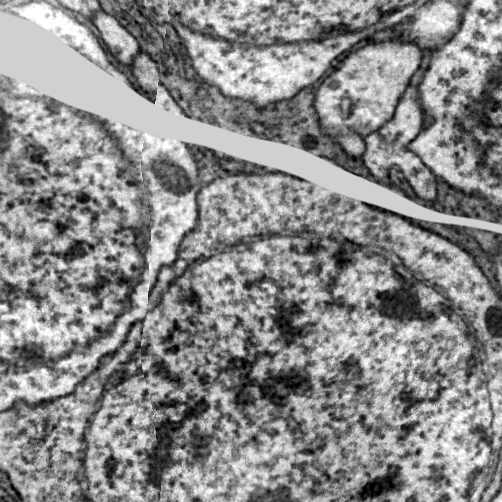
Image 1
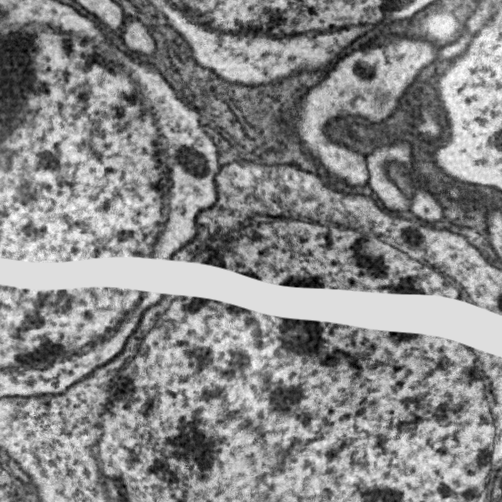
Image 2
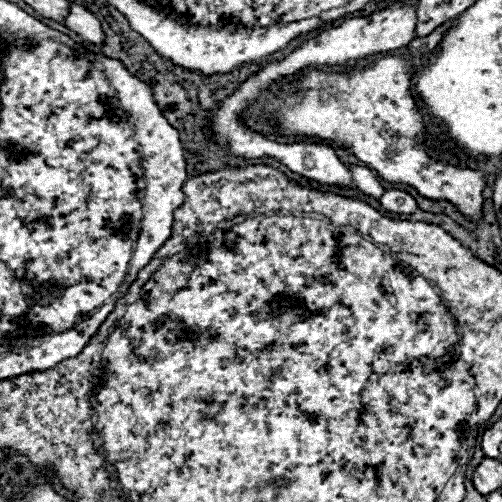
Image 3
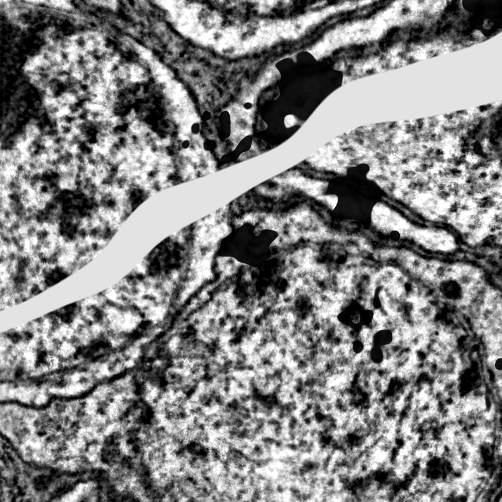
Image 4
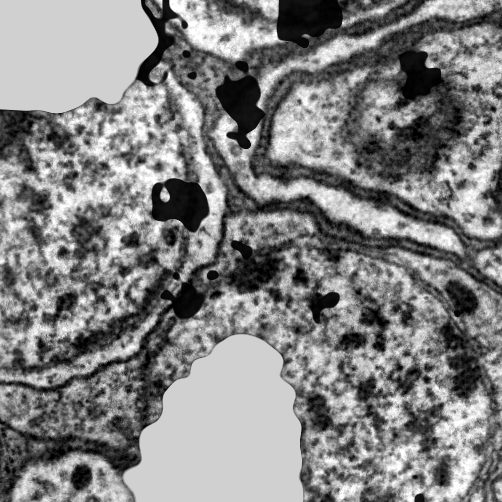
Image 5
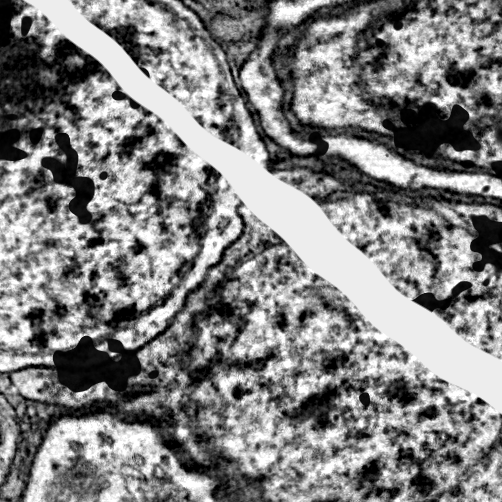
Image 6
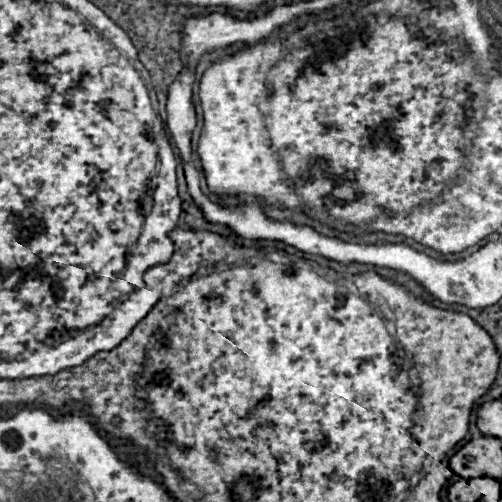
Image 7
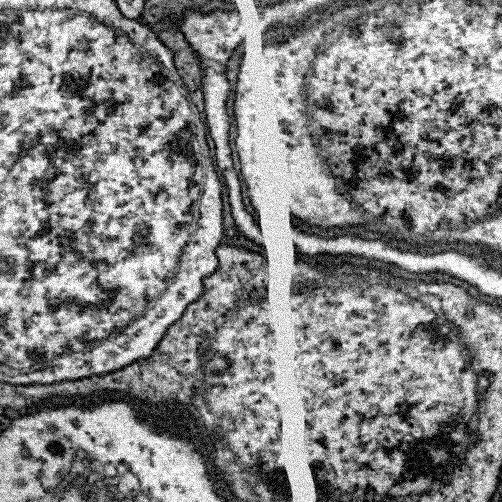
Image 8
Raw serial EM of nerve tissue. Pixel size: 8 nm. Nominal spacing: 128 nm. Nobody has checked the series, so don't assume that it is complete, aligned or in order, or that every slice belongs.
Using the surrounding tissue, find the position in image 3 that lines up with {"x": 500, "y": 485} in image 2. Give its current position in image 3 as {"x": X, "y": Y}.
{"x": 481, "y": 449}

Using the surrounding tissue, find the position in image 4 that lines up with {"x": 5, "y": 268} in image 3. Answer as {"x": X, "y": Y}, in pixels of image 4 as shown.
{"x": 29, "y": 264}

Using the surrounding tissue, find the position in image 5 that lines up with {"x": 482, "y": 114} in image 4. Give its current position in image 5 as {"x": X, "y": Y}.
{"x": 470, "y": 88}

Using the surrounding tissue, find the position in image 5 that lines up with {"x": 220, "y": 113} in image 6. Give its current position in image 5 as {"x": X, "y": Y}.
{"x": 187, "y": 158}

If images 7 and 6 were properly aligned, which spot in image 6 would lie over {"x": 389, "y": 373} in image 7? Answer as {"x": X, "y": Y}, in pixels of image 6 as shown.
{"x": 497, "y": 305}

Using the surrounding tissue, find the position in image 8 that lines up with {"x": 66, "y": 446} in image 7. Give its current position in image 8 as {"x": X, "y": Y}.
{"x": 108, "y": 453}

